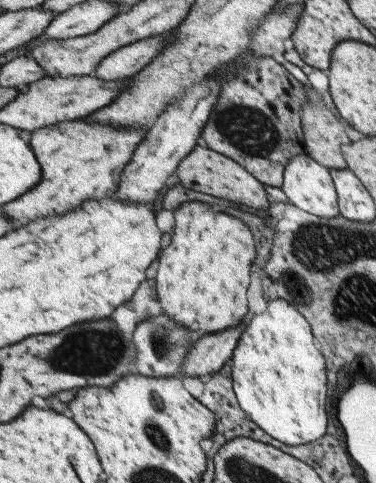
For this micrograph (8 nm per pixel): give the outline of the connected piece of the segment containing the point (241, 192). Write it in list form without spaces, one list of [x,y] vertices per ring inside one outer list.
[[[204,147],[194,148],[194,151],[182,160],[177,169],[177,177],[182,181],[184,187],[192,189],[192,191],[200,191],[208,195],[224,198],[229,201],[244,203],[251,208],[266,209],[271,200],[262,188],[263,183],[252,173],[248,173],[242,165],[238,165],[236,161],[232,161],[231,157],[220,155],[212,149],[204,149]]]

